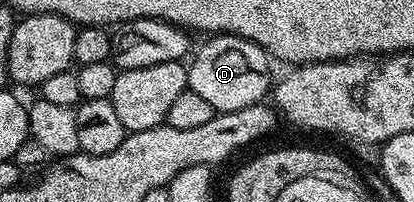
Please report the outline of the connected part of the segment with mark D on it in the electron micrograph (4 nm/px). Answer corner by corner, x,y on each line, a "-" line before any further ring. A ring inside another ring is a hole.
220,33
204,41
207,42
200,47
199,54
190,58
187,71
188,86
201,95
201,99
207,100
216,111
228,113
260,104
266,93
268,96
273,85
273,61
261,46
244,37
235,37
232,33

